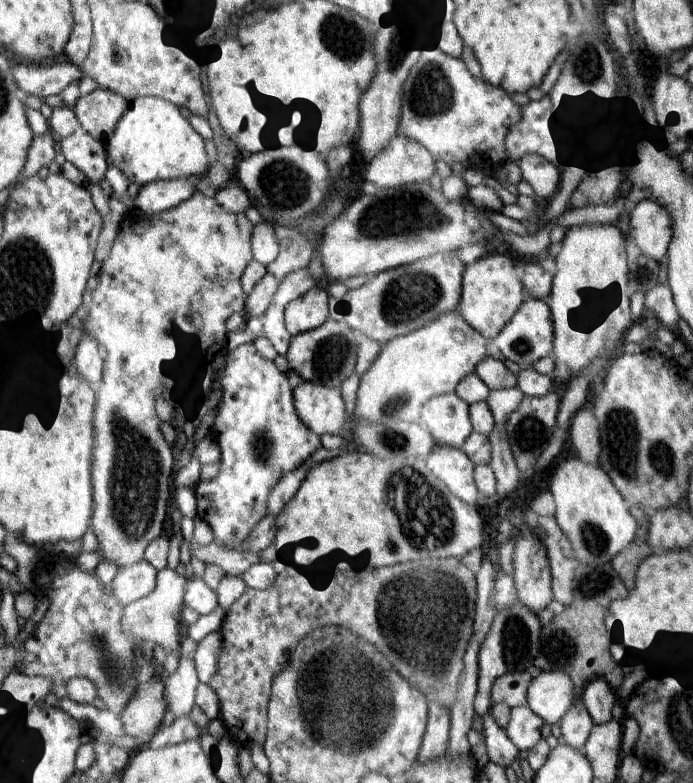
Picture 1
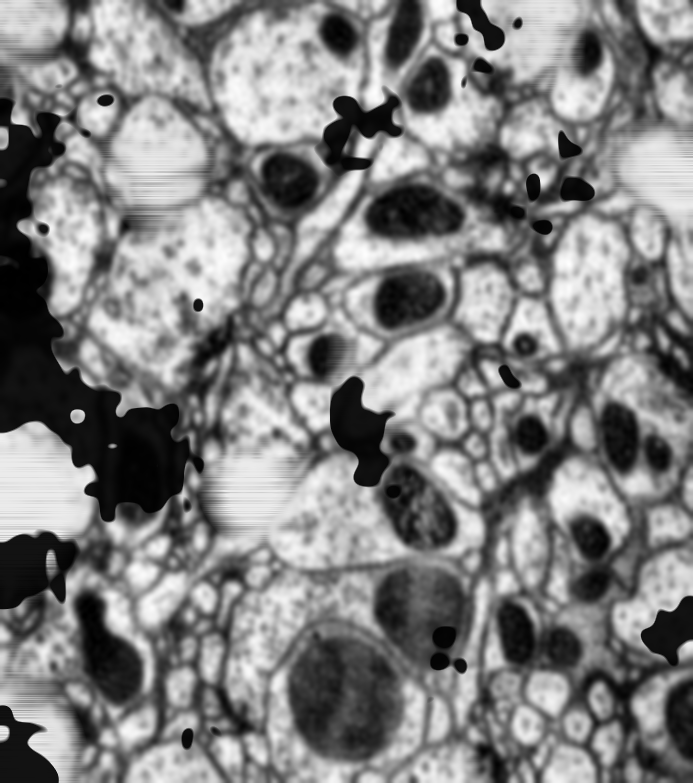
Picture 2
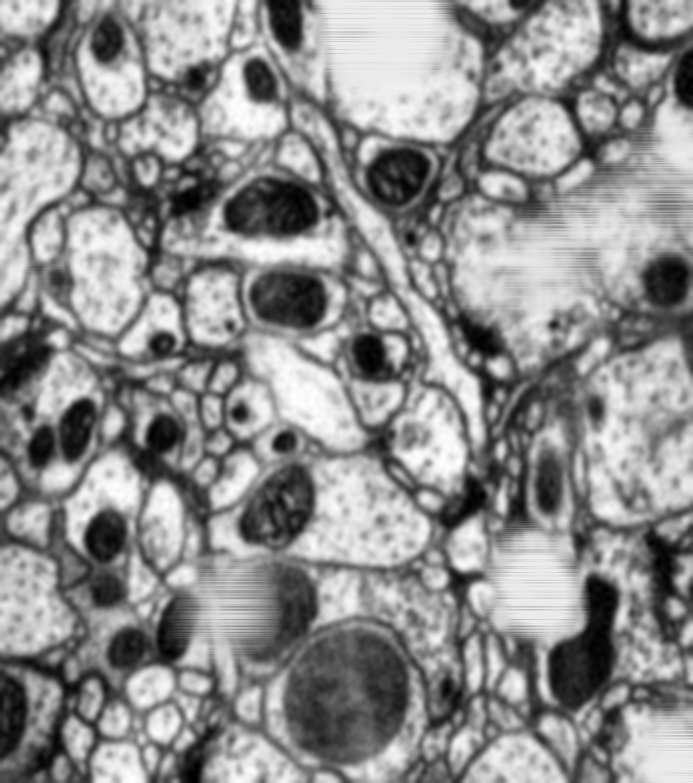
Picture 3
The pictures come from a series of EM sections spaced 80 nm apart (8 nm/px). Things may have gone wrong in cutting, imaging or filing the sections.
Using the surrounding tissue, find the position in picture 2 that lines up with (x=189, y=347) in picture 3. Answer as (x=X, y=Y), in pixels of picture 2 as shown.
(x=503, y=347)

